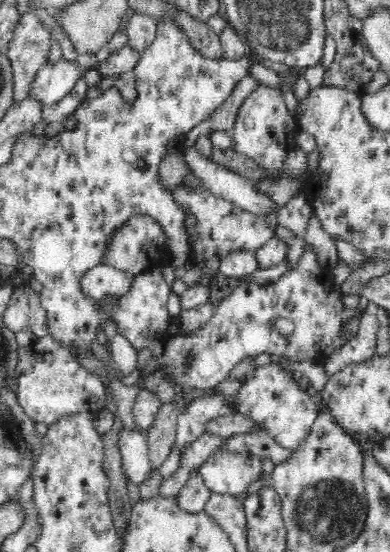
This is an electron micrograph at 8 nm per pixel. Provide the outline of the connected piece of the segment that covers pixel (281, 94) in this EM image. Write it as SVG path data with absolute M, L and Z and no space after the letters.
M291 71L286 78L284 75L277 75L279 77L276 86L257 83L256 89L241 103L232 131L234 144L237 152L256 160L262 166L286 167L289 171L298 173L305 167L306 155L296 147L296 133L299 129L286 102L288 91L293 91L298 74Z

